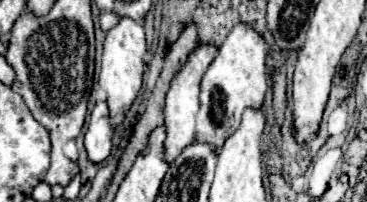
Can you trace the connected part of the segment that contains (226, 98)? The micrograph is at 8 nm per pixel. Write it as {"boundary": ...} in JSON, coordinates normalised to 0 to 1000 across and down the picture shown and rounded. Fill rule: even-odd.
{"boundary":[[[649,114],[610,213],[594,233],[594,272],[572,312],[567,351],[550,381],[545,450],[545,559],[534,609],[534,688],[572,708],[589,748],[599,748],[616,678],[627,678],[659,589],[670,530],[708,530],[719,500],[719,460],[730,441],[730,213],[725,193],[692,153],[676,114]]]}

